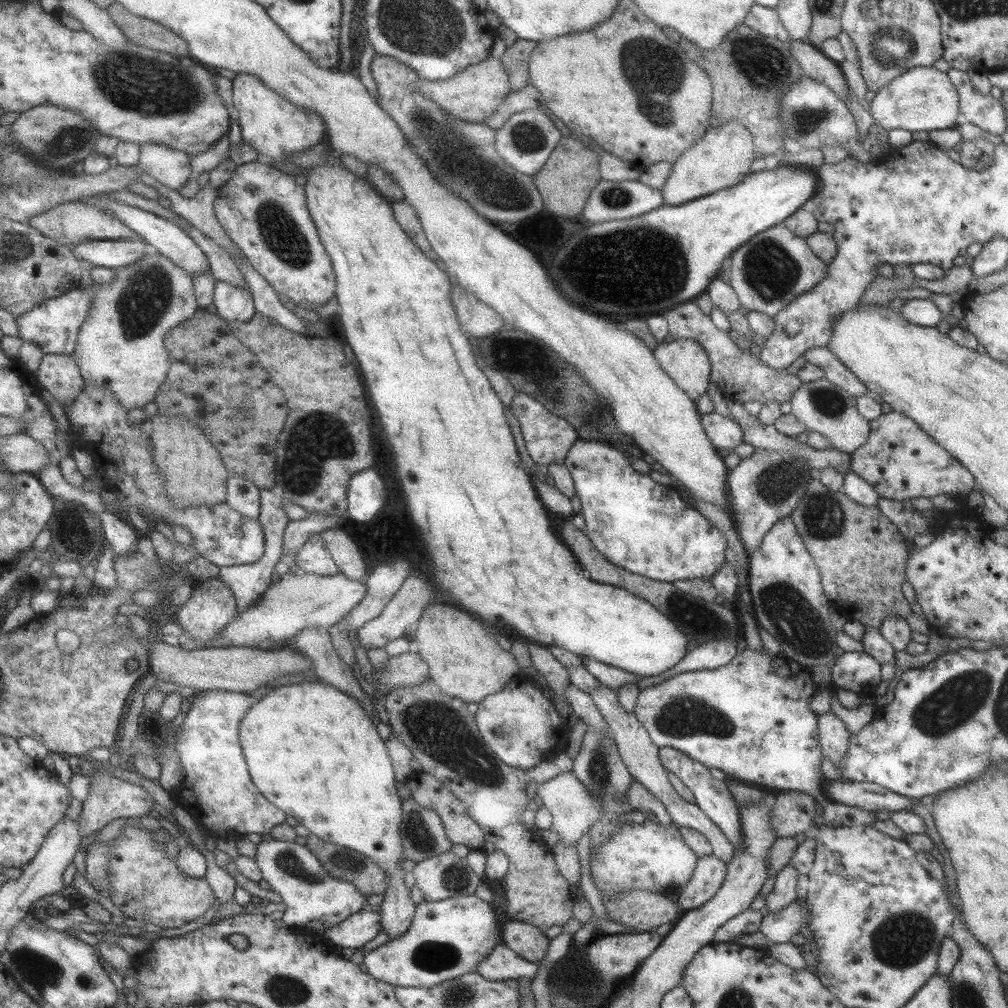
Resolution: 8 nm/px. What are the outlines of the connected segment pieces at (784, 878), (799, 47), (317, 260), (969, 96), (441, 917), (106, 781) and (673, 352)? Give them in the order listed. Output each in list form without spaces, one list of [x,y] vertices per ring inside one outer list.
[[[787,863],[774,876],[772,890],[766,895],[765,901],[769,913],[777,912],[785,908],[795,897],[797,897],[797,870]]]
[[[789,40],[787,43],[791,57],[797,60],[804,76],[813,77],[813,80],[825,84],[841,102],[847,100],[850,90],[847,88],[841,69],[834,60],[826,58],[819,48],[805,40]]]
[[[262,160],[236,166],[233,176],[216,188],[213,211],[228,237],[275,292],[287,296],[297,307],[313,310],[335,296],[336,278],[330,258],[307,211],[304,187],[295,184],[293,176]]]
[[[949,68],[945,75],[956,89],[959,123],[970,123],[981,131],[1001,137],[1007,126],[999,100],[982,96],[973,89],[967,72]]]
[[[474,894],[465,896],[452,896],[438,901],[423,899],[414,905],[414,913],[408,929],[388,939],[385,943],[373,948],[364,954],[362,967],[377,980],[393,986],[425,987],[451,980],[462,974],[476,972],[477,965],[498,944],[499,918],[496,910],[486,901],[479,899]]]
[[[103,771],[92,774],[90,778],[92,778],[91,790],[89,796],[84,800],[84,811],[79,821],[79,829],[81,829],[83,838],[88,842],[99,830],[115,819],[156,816],[153,811],[154,800],[141,785],[132,784],[128,779],[121,780],[117,776],[111,776],[111,773]]]
[[[678,339],[669,344],[658,344],[652,353],[664,373],[693,402],[705,394],[710,381],[710,362],[699,344]]]

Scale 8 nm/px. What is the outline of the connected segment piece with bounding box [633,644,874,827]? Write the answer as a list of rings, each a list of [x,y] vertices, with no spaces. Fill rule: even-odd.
[[[745,644],[738,647],[735,656],[723,666],[715,668],[715,670],[695,670],[691,672],[681,672],[665,681],[658,683],[655,686],[649,688],[640,689],[638,694],[633,714],[636,719],[643,725],[643,728],[647,731],[651,742],[657,747],[671,747],[675,750],[679,750],[683,754],[686,754],[691,760],[700,762],[703,766],[708,768],[718,768],[724,775],[733,780],[743,783],[749,783],[751,785],[759,786],[760,788],[767,788],[769,790],[784,791],[784,790],[796,790],[810,794],[815,801],[819,810],[821,811],[822,824],[828,827],[838,827],[839,825],[856,825],[861,824],[873,824],[874,819],[872,812],[867,812],[857,806],[847,806],[846,804],[839,804],[829,802],[822,794],[822,783],[824,778],[821,775],[821,759],[822,754],[818,743],[818,722],[816,714],[809,709],[809,698],[815,694],[815,682],[811,680],[811,674],[808,667],[799,664],[790,658],[783,656],[781,653],[769,654],[767,650],[761,649],[760,651],[751,651]]]

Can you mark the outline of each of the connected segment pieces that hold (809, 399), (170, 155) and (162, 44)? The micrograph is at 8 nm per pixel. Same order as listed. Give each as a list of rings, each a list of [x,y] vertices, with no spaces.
[[[821,377],[815,381],[801,383],[792,393],[788,400],[790,413],[801,426],[809,431],[822,434],[831,441],[832,448],[849,453],[854,452],[866,441],[869,423],[857,414],[854,396],[846,390],[831,384]]]
[[[148,142],[142,144],[140,168],[162,182],[169,190],[177,192],[190,173],[186,152],[165,146],[163,143]]]
[[[117,1],[108,8],[108,11],[115,18],[115,22],[119,22],[119,28],[133,42],[147,46],[147,48],[153,48],[153,50],[167,52],[167,54],[175,54],[175,56],[185,54],[187,56],[188,46],[185,40],[181,40],[171,30],[163,28],[163,24],[135,16],[124,4]]]

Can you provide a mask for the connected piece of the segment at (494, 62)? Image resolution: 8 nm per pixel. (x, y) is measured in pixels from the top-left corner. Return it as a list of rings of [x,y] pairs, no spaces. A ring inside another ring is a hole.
[[[489,55],[478,64],[467,66],[463,71],[443,81],[423,81],[415,85],[415,92],[423,98],[435,102],[451,116],[465,122],[481,123],[502,107],[505,97],[509,94],[509,80],[501,66],[500,59]]]

